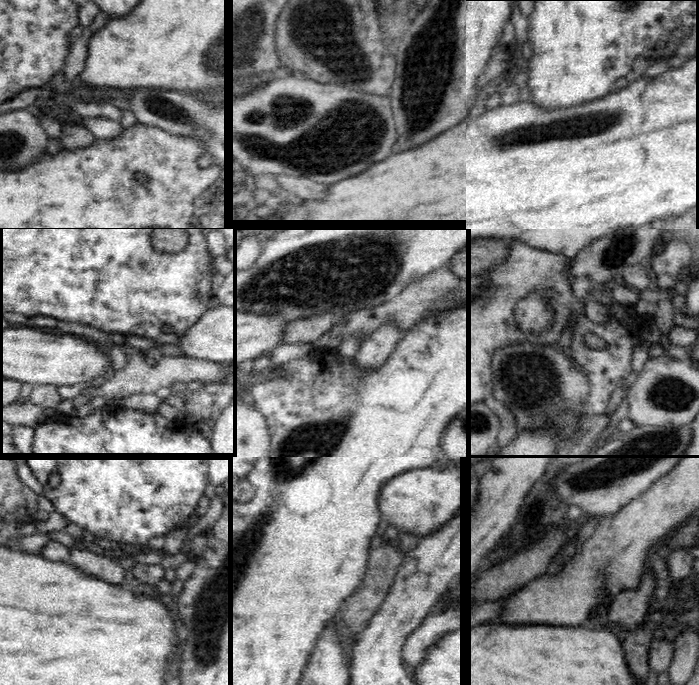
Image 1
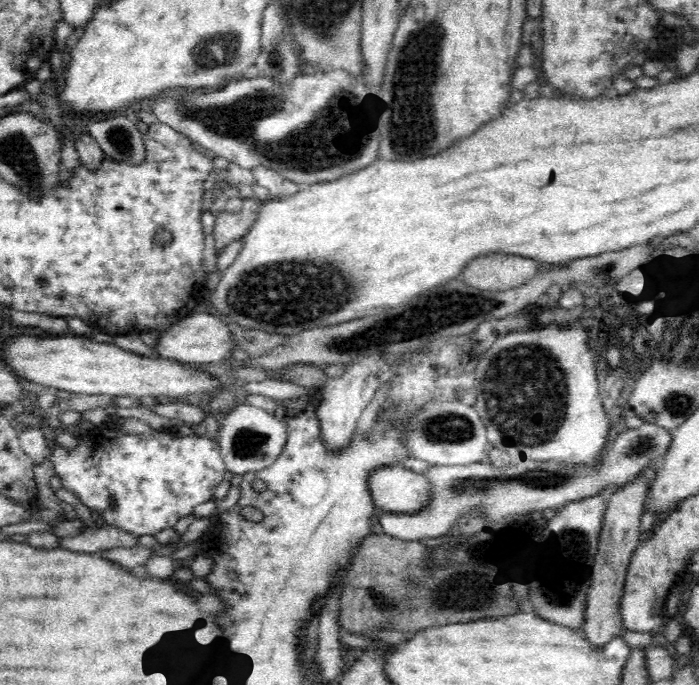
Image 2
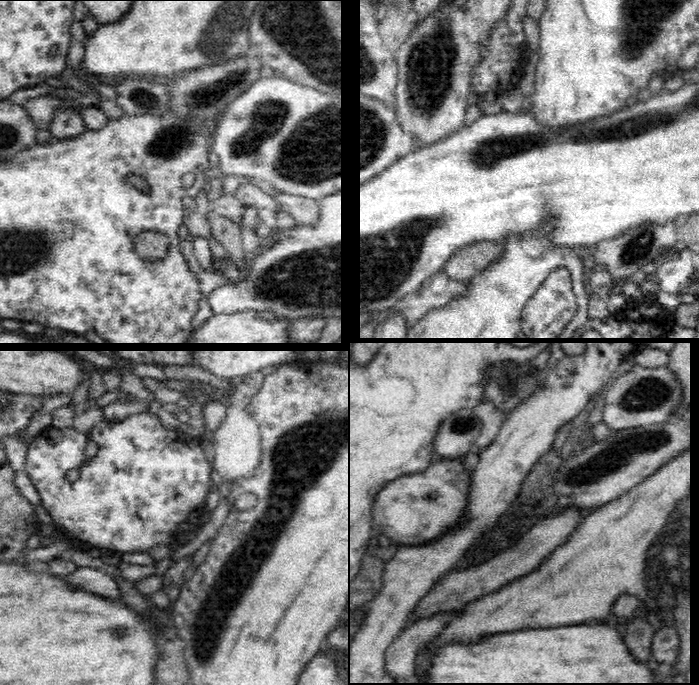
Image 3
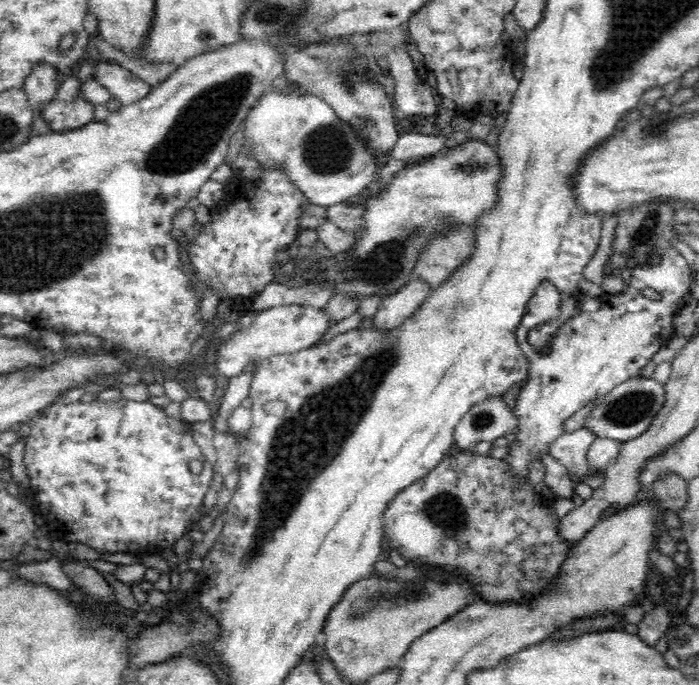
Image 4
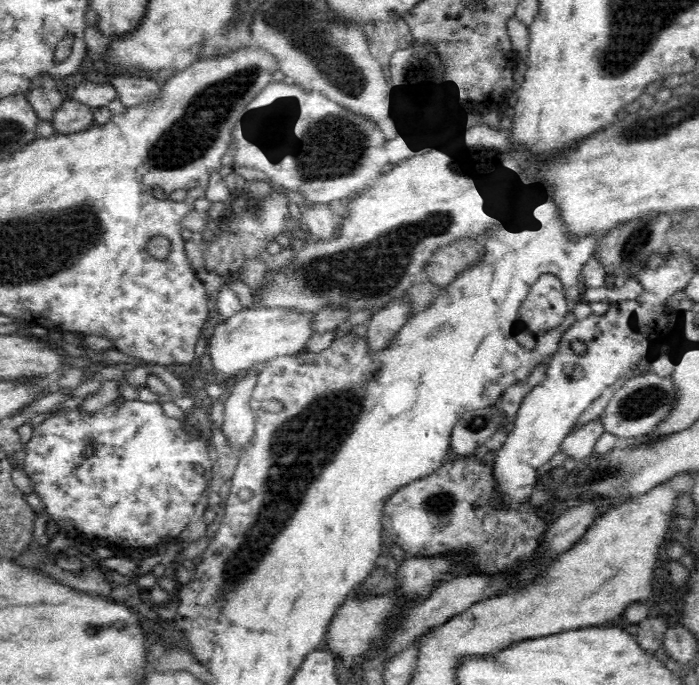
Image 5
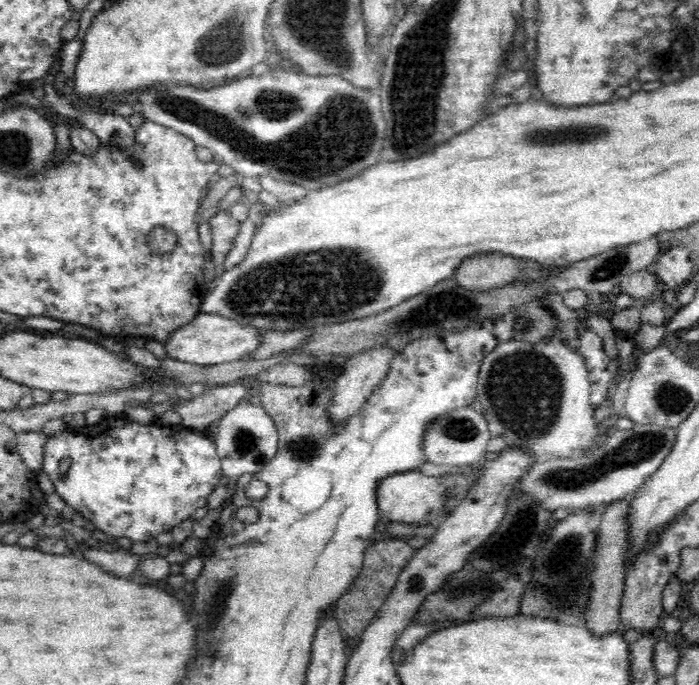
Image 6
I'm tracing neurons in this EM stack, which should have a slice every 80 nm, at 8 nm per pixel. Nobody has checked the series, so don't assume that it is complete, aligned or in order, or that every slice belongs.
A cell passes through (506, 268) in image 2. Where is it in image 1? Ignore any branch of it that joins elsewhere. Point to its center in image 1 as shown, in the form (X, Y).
(478, 255)

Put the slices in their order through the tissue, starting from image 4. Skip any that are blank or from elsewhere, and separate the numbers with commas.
4, 5, 3, 1, 6, 2

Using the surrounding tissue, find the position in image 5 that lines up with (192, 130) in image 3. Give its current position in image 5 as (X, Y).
(201, 130)

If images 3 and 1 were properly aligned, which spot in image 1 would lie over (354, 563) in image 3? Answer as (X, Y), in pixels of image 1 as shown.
(365, 563)

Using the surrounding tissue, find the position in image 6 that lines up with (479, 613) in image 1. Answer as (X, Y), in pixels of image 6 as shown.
(469, 615)

